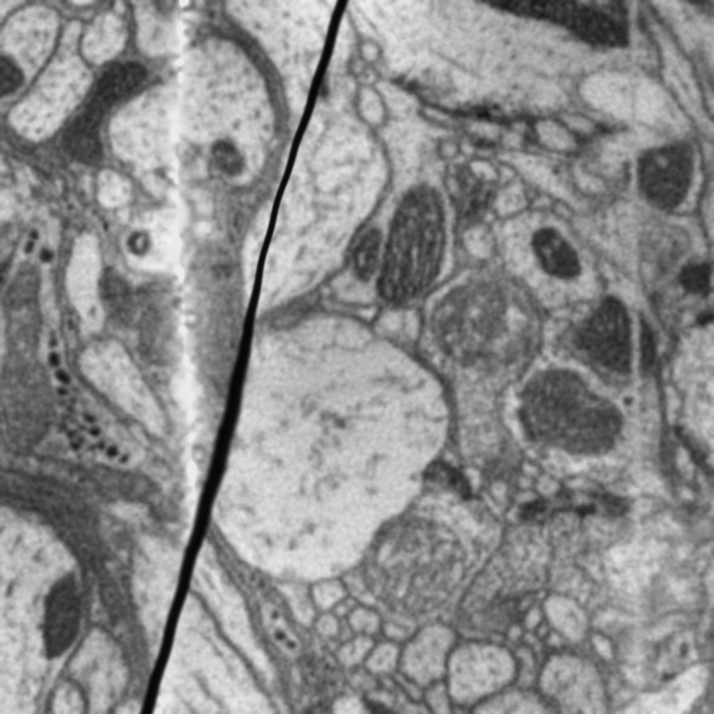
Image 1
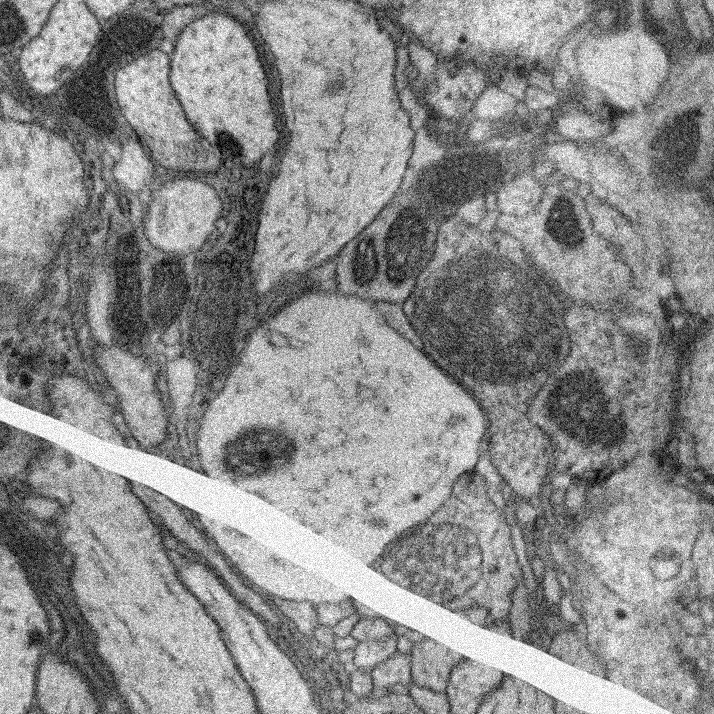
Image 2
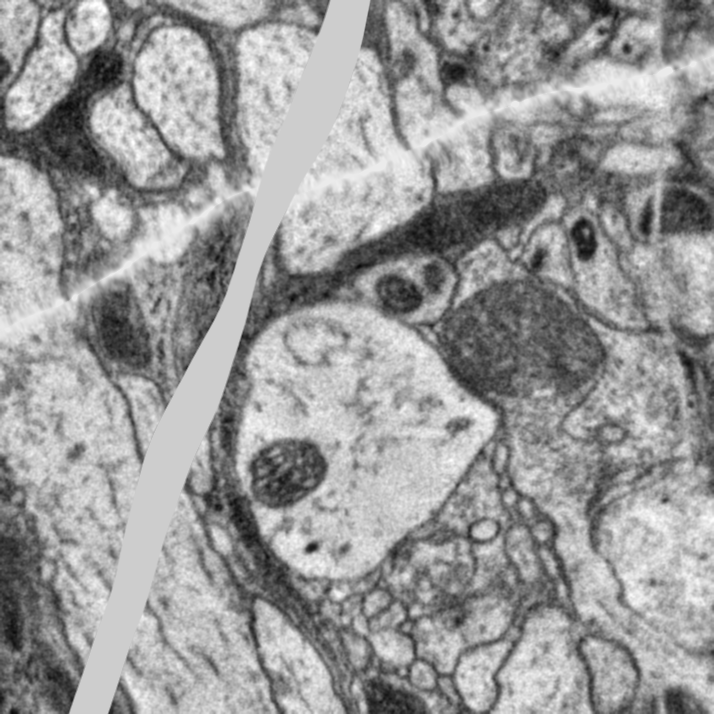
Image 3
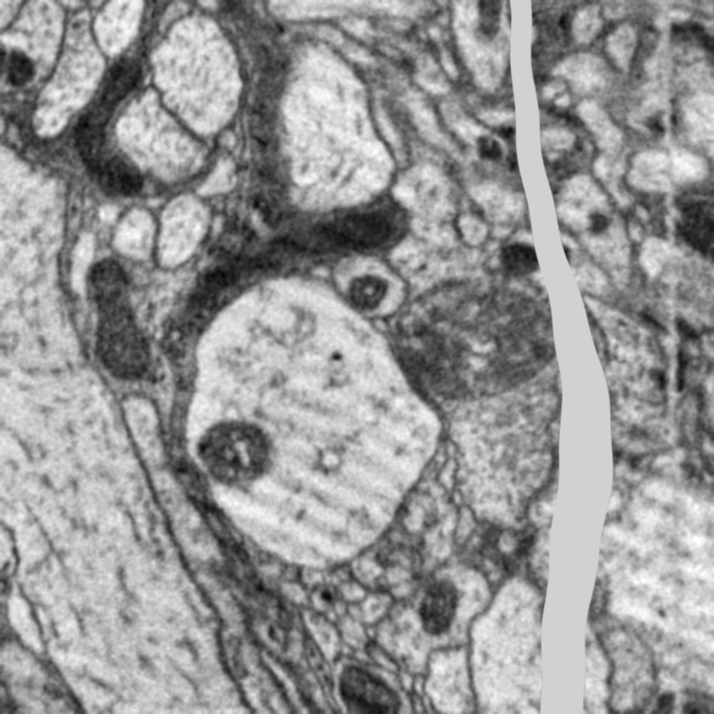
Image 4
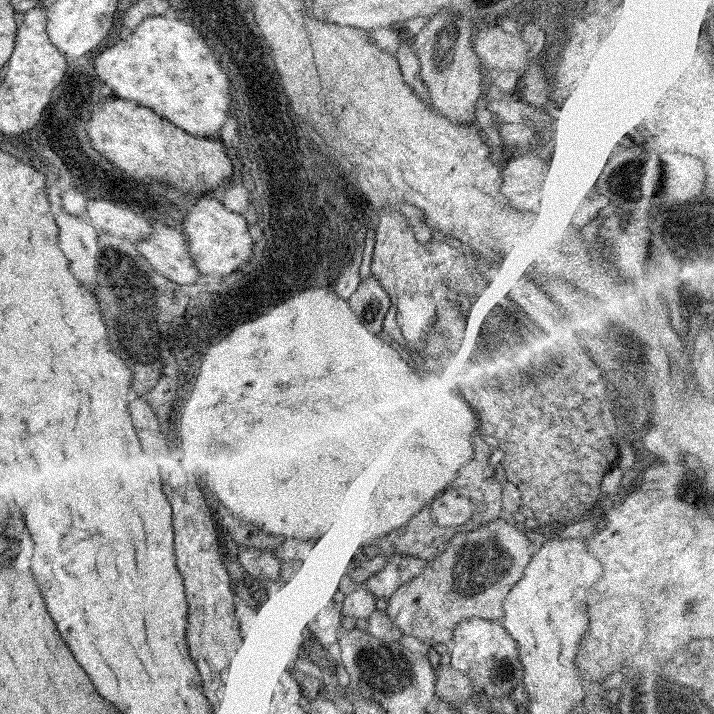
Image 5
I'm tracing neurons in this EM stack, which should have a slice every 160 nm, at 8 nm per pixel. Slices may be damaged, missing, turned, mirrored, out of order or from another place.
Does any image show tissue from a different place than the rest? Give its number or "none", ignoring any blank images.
none

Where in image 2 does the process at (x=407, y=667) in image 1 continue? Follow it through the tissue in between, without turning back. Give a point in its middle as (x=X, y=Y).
(x=431, y=659)

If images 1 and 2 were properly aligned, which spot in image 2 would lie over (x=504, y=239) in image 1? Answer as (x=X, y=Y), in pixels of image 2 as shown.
(x=504, y=223)

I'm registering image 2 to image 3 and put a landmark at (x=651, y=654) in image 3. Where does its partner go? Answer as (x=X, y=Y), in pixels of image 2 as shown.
(x=620, y=635)

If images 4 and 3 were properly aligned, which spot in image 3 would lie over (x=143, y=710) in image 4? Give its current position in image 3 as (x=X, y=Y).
(x=182, y=710)

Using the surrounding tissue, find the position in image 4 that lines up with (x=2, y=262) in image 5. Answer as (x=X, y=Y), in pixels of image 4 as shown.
(x=1, y=279)

